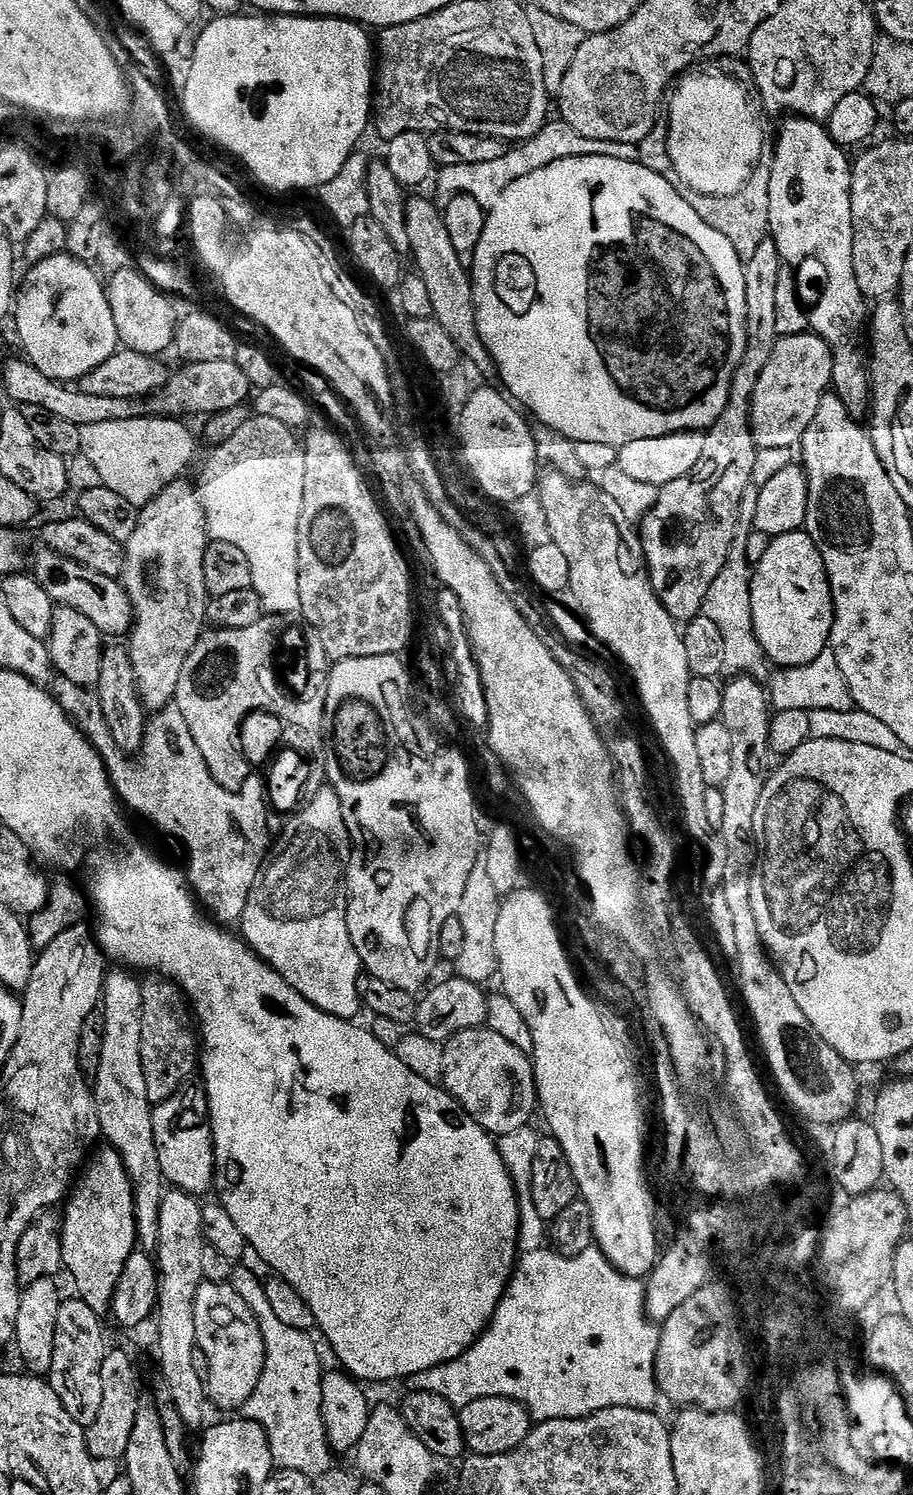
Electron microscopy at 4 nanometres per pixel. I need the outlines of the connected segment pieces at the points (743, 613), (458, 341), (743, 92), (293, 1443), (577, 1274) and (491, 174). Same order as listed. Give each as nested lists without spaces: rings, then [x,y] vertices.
[[[753,482],[746,485],[738,504],[738,514],[735,520],[734,542],[728,555],[726,566],[718,578],[714,578],[714,586],[710,586],[710,594],[706,594],[704,599],[704,610],[702,615],[710,618],[710,622],[718,625],[718,630],[722,630],[722,642],[726,642],[726,662],[724,672],[729,677],[735,678],[741,675],[740,656],[748,652],[750,646],[756,644],[754,634],[754,624],[752,622],[752,611],[750,610],[750,590],[752,589],[753,566],[768,549],[769,537],[754,530],[754,510],[758,506],[760,488]]]
[[[415,196],[409,199],[406,206],[406,231],[410,234],[411,259],[416,259],[415,271],[422,278],[422,282],[426,282],[430,303],[434,305],[432,319],[438,322],[438,326],[442,326],[442,330],[446,330],[446,334],[450,334],[454,346],[465,361],[469,360],[480,372],[491,373],[494,368],[492,356],[478,334],[469,269],[454,251],[450,233],[446,230],[443,211],[439,207],[435,208],[430,201]]]
[[[723,57],[715,64],[717,70],[708,68],[704,72],[687,73],[677,83],[678,88],[671,89],[666,104],[666,133],[670,162],[678,176],[684,176],[700,192],[724,196],[724,192],[736,192],[752,168],[756,168],[756,177],[763,181],[769,165],[766,152],[764,156],[764,132],[743,82],[750,76],[747,65],[731,57]]]
[[[244,1266],[233,1267],[230,1283],[238,1294],[242,1294],[242,1302],[250,1306],[256,1315],[258,1326],[262,1330],[262,1338],[266,1346],[266,1362],[262,1370],[262,1378],[244,1403],[242,1416],[261,1424],[268,1433],[268,1445],[272,1451],[272,1462],[277,1469],[298,1470],[313,1478],[334,1468],[334,1453],[328,1445],[328,1429],[324,1426],[322,1410],[322,1367],[320,1368],[320,1352],[316,1349],[313,1338],[307,1332],[294,1330],[294,1326],[282,1326],[282,1321],[274,1314],[270,1301],[266,1298],[264,1280],[256,1277]]]
[[[548,1246],[530,1253],[520,1252],[516,1267],[513,1268],[512,1276],[508,1279],[508,1288],[504,1291],[500,1305],[496,1307],[496,1313],[488,1331],[484,1332],[475,1344],[471,1345],[461,1359],[452,1360],[449,1363],[441,1364],[438,1368],[409,1377],[409,1389],[413,1392],[438,1394],[450,1401],[455,1408],[461,1408],[486,1397],[508,1397],[523,1404],[528,1409],[531,1419],[536,1422],[541,1420],[577,1420],[607,1408],[637,1408],[643,1412],[655,1409],[657,1407],[655,1405],[656,1398],[658,1399],[656,1354],[659,1348],[661,1329],[648,1319],[648,1311],[644,1305],[645,1291],[646,1284],[643,1279],[622,1274],[595,1246],[582,1250],[582,1254],[577,1256],[564,1256]]]
[[[552,118],[544,125],[543,130],[538,134],[534,134],[534,138],[509,147],[508,152],[502,154],[502,158],[491,162],[477,162],[475,166],[450,166],[449,168],[440,168],[438,180],[440,176],[440,188],[445,192],[445,197],[469,196],[470,198],[474,198],[474,202],[478,202],[478,206],[482,206],[487,210],[494,206],[494,202],[498,202],[498,198],[502,198],[502,193],[505,192],[506,186],[511,186],[513,182],[518,182],[518,178],[526,178],[526,174],[534,174],[534,170],[542,170],[542,166],[550,166],[550,162],[562,162],[562,158],[582,158],[583,156],[636,160],[638,148],[637,145],[627,144],[626,142],[610,142],[609,140],[599,140],[598,138],[582,138],[582,134],[574,131],[566,121],[559,118]]]

